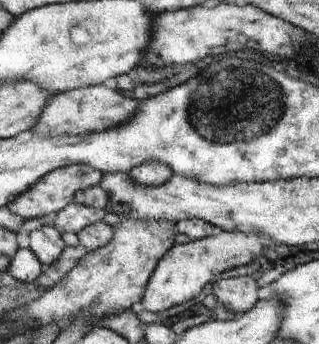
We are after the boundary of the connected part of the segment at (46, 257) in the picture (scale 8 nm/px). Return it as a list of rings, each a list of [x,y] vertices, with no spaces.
[[[45,226],[31,231],[29,238],[29,249],[33,251],[43,266],[55,264],[60,258],[61,250],[67,248],[63,240],[59,238],[59,232],[55,226]]]

